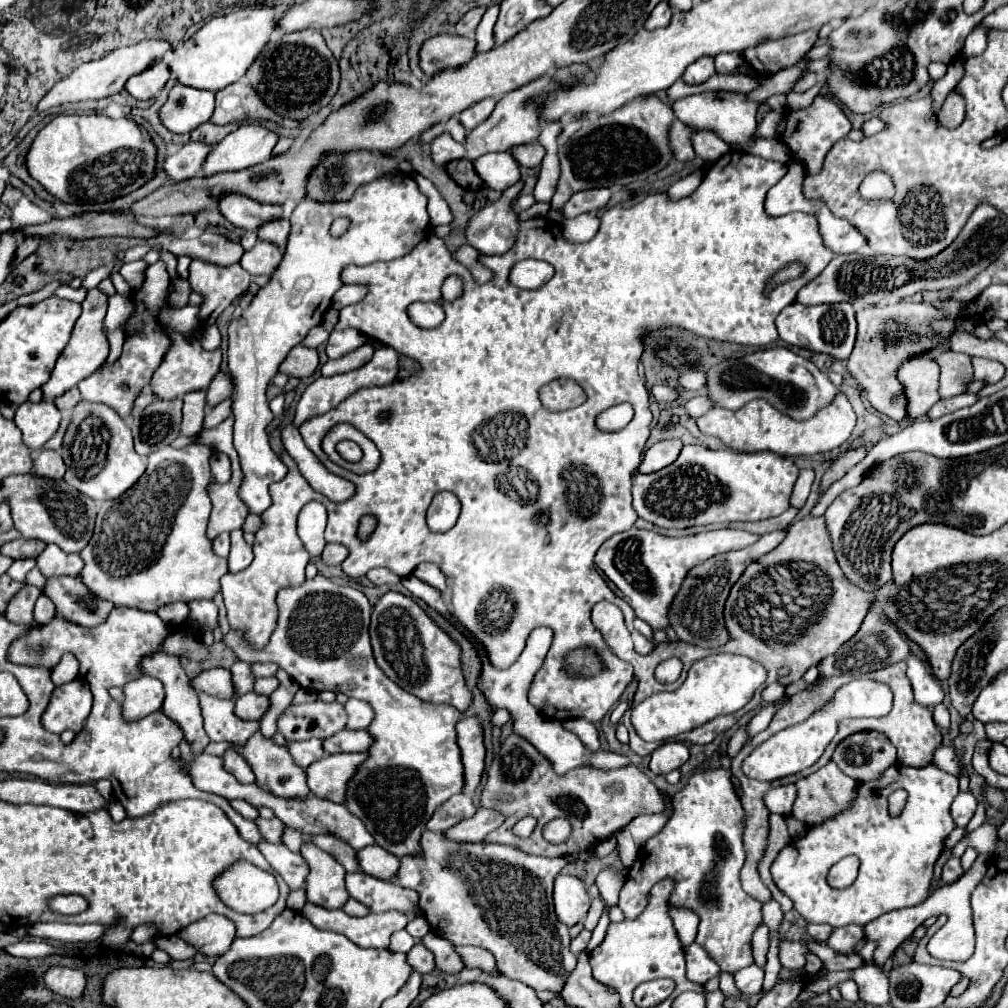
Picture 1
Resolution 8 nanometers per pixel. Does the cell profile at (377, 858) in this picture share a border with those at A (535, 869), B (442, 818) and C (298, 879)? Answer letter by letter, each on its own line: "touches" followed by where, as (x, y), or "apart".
A: touches (398, 867)
B: apart
C: apart

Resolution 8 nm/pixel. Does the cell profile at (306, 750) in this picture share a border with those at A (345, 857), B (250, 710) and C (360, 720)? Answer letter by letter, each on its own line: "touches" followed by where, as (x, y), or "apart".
A: apart
B: apart
C: apart

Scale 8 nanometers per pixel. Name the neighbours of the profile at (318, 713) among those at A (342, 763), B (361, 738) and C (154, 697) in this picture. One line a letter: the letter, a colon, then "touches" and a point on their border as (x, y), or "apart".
A: apart
B: touches (334, 733)
C: apart

